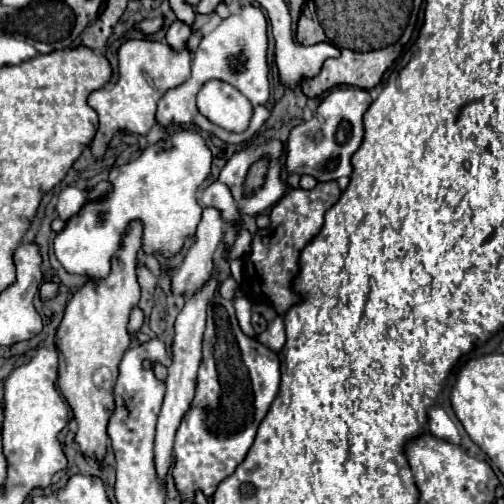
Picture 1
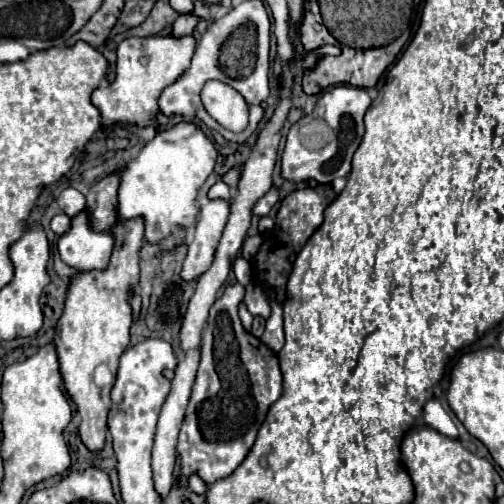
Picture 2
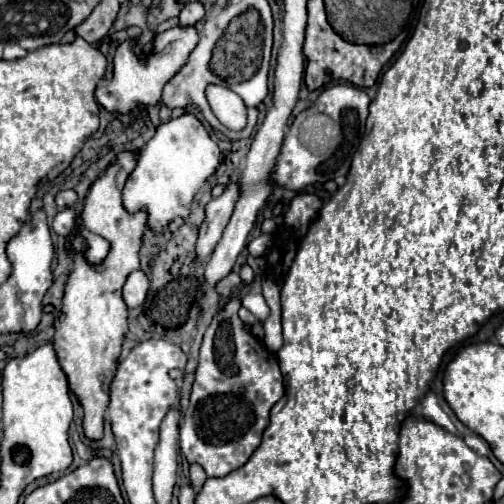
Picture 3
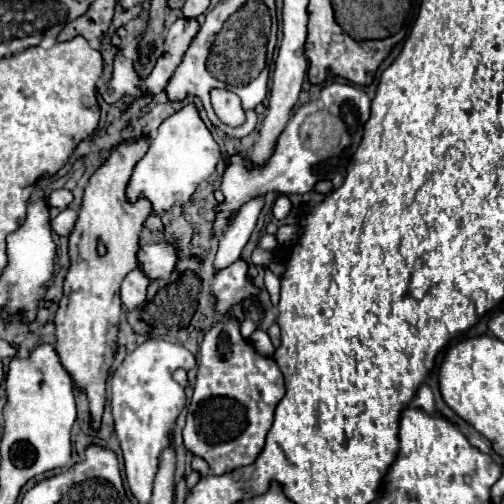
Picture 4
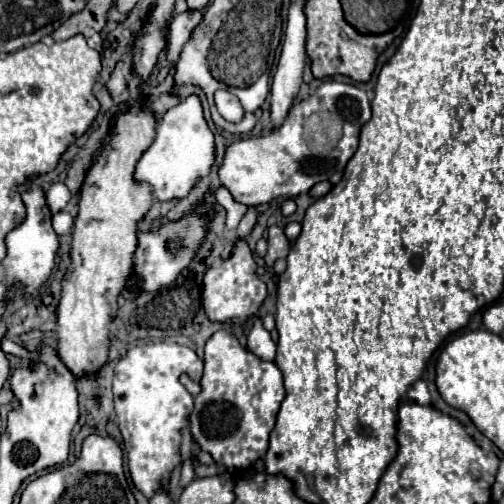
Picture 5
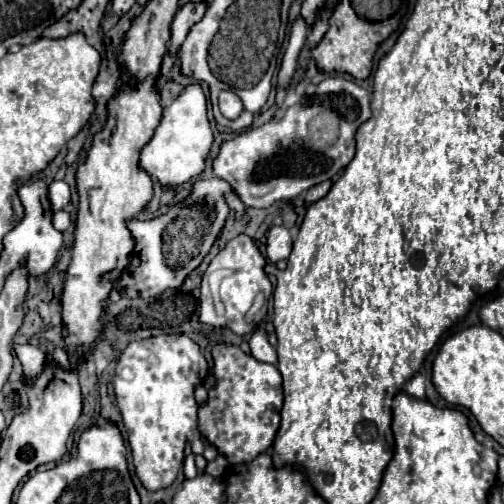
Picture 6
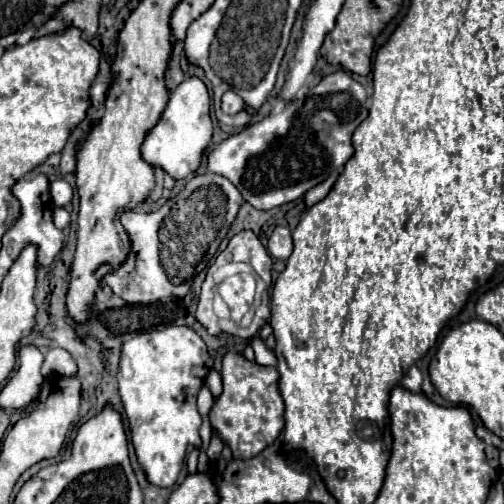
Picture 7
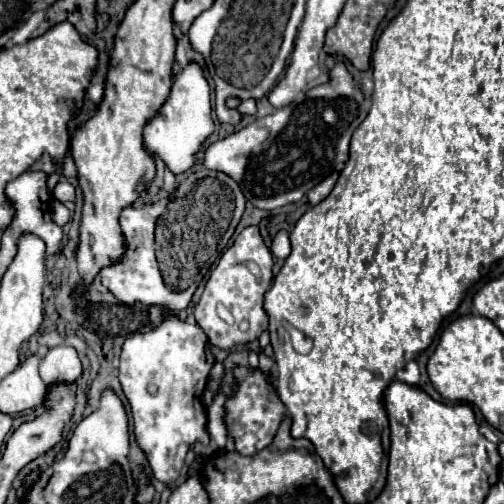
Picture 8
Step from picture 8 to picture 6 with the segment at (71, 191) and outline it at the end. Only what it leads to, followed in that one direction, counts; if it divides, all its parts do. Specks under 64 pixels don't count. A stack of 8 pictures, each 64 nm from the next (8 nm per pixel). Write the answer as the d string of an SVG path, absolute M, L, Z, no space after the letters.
M58 180L58 182L52 182L48 186L48 198L50 198L50 204L52 204L52 210L62 210L65 208L71 199L71 191L68 188L68 184L64 180Z

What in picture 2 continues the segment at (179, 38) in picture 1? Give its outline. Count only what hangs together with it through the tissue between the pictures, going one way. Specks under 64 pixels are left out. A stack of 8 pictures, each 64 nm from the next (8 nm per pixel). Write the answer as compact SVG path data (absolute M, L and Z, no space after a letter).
M182 14L182 16L178 16L178 18L176 18L176 22L174 22L174 26L172 26L170 36L172 36L172 38L188 36L188 34L192 34L192 30L194 30L194 26L196 26L196 24L198 24L198 18L196 18L194 14Z

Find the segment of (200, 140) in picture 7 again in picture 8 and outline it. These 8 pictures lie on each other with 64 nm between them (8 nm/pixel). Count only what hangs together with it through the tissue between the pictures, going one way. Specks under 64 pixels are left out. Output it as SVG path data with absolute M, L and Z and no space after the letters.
M186 64L184 70L174 78L172 92L160 112L144 128L144 148L150 156L158 156L172 174L184 174L194 166L196 154L200 152L206 138L214 132L210 104L210 86L198 64Z

